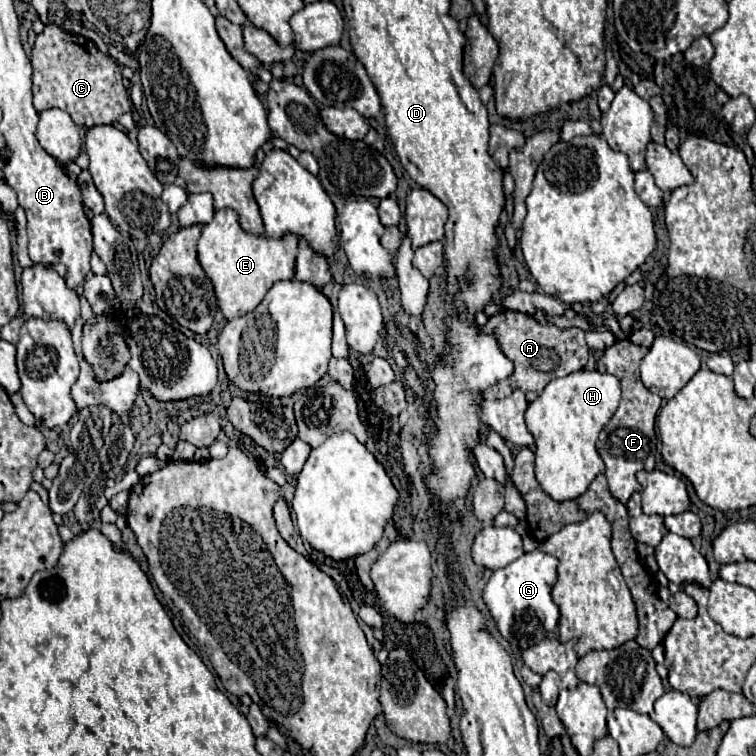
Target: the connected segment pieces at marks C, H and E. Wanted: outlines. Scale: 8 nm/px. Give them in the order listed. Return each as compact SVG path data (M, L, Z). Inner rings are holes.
M47 24L33 44L33 104L37 112L61 108L69 112L77 126L91 128L95 124L115 124L117 118L131 110L129 94L123 86L121 64L103 54L93 40Z
M597 370L575 372L551 380L541 396L525 412L525 422L535 438L535 474L539 486L555 500L565 502L581 496L595 476L605 472L595 442L603 426L611 420L621 400L619 380Z
M233 210L215 212L215 218L201 228L197 258L207 278L213 282L217 306L227 320L251 312L277 280L293 278L297 244L299 238L293 234L287 234L279 240L267 236L251 236L241 230Z

